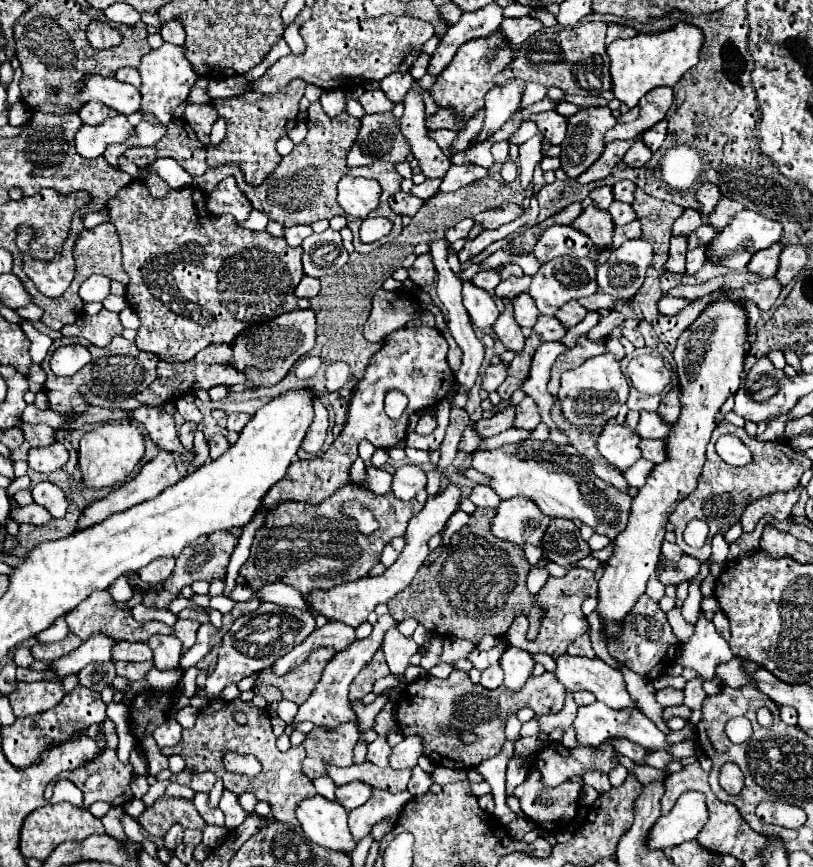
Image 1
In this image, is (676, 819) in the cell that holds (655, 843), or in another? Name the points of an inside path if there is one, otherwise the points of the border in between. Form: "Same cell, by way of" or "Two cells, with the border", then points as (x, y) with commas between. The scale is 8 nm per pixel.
Same cell, by way of (667, 831)

